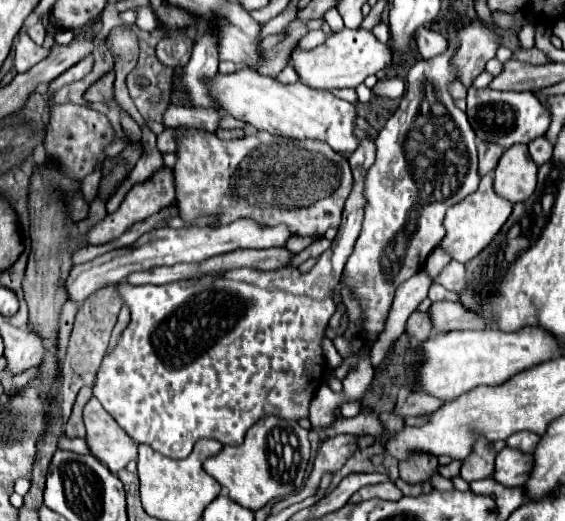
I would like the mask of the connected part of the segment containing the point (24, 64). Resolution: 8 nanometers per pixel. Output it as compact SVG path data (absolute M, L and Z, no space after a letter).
M22 33L18 39L16 39L16 71L22 73L22 71L28 71L36 61L42 61L44 55L48 55L50 51L36 45L26 33Z

